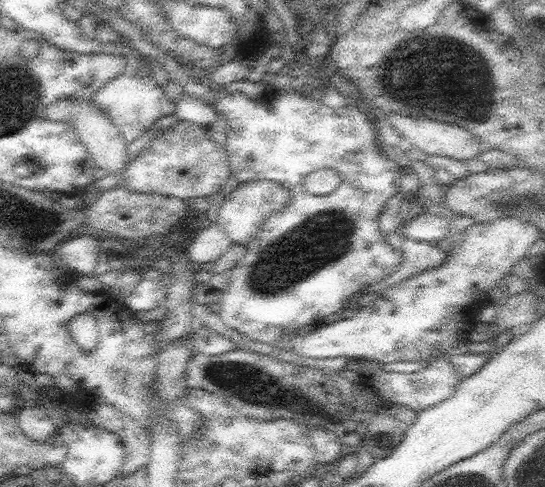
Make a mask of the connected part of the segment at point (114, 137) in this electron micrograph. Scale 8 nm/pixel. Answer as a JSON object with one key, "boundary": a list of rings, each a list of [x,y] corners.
{"boundary":[[[60,99],[57,103],[47,107],[47,117],[49,121],[71,122],[80,138],[85,143],[86,149],[89,151],[94,164],[98,167],[99,173],[102,175],[117,175],[120,173],[129,160],[127,158],[129,145],[127,140],[121,135],[119,129],[113,125],[111,118],[94,104],[94,101],[84,101],[84,99]]]}

